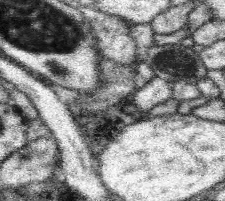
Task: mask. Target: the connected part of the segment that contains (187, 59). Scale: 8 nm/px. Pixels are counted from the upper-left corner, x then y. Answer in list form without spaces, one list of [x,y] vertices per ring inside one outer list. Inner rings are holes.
[[[181,44],[153,45],[149,47],[147,58],[143,61],[151,67],[155,77],[170,82],[197,83],[199,79],[206,77],[208,71],[203,66],[199,54]]]

